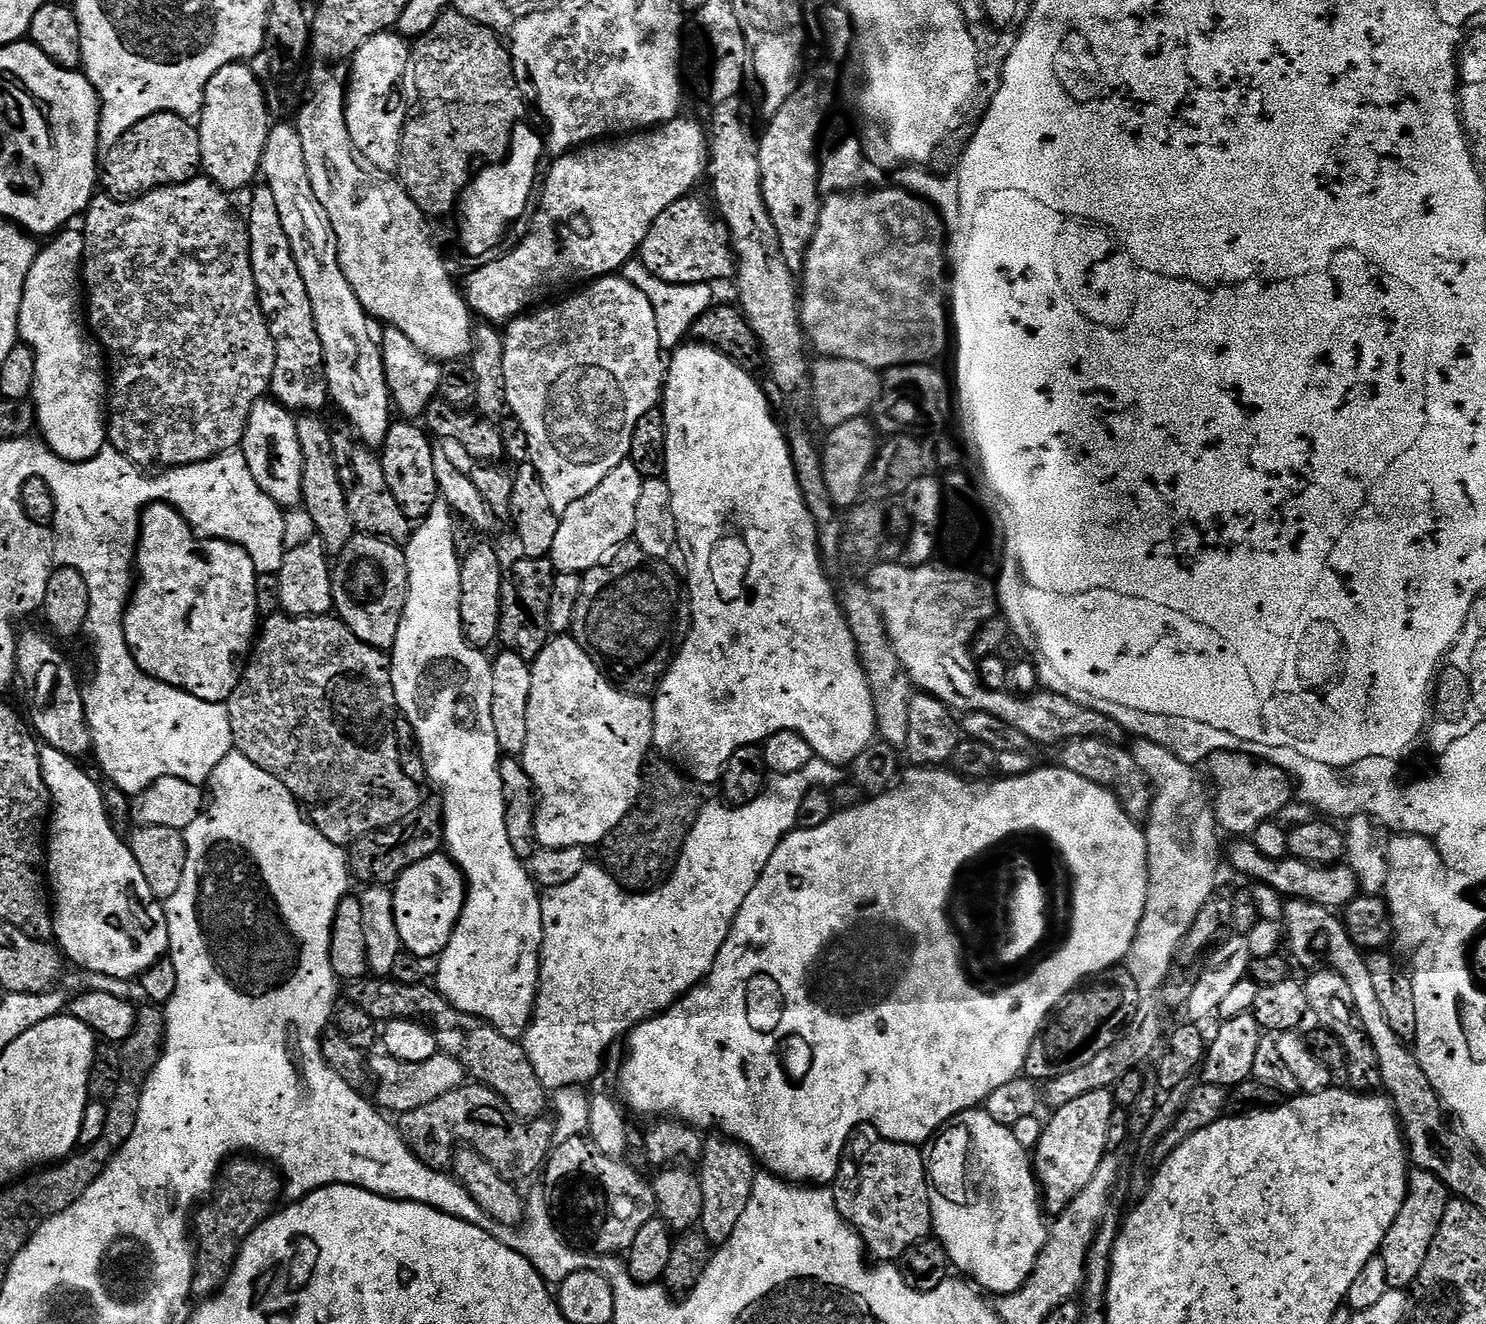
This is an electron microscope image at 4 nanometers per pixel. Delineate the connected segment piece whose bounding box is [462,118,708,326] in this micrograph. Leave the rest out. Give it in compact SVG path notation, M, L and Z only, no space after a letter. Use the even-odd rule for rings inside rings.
M684 119L611 142L581 146L553 159L548 177L542 180L544 197L528 237L509 256L481 263L481 268L474 269L462 283L471 311L480 315L481 321L504 326L539 305L539 300L555 288L619 273L620 267L639 253L658 214L685 199L700 175L705 175L708 137L701 125L699 128L694 121Z

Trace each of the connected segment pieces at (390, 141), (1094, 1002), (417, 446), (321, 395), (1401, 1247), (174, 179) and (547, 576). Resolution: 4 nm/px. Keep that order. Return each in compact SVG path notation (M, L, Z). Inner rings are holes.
M395 31L380 32L351 57L352 77L346 80L345 120L357 153L387 174L397 171L400 140L410 115L404 79L410 76L410 44Z
M1113 966L1107 972L1077 984L1052 1007L1052 1013L1038 1030L1026 1054L1023 1075L1033 1082L1047 1082L1062 1074L1070 1074L1070 1070L1078 1070L1078 1066L1086 1066L1086 1062L1092 1061L1097 1054L1102 1054L1102 1050L1114 1046L1121 1032L1132 1021L1132 1015L1136 1013L1136 1007L1140 1005L1141 999L1142 993L1136 989L1134 978L1120 966Z
M393 423L389 427L378 455L382 474L386 474L386 486L390 486L390 494L394 494L394 502L398 502L408 520L419 522L440 500L438 478L434 478L434 444L428 441L429 433L419 423L400 423L404 424Z
M259 187L251 189L252 201L248 204L246 223L256 293L276 347L276 365L270 392L283 408L293 413L320 414L324 407L329 407L330 397L328 379L324 373L324 351L314 322L314 310L310 306L306 282L302 282L298 262L294 262L290 242L282 230L274 190Z
M1417 1167L1409 1171L1408 1193L1402 1202L1402 1210L1398 1210L1378 1253L1382 1262L1386 1262L1389 1289L1411 1289L1422 1270L1422 1262L1426 1262L1426 1254L1430 1254L1430 1242L1434 1242L1434 1234L1438 1234L1438 1226L1442 1226L1442 1214L1446 1214L1449 1199L1448 1188L1432 1172Z
M159 112L150 118L142 118L114 147L107 149L102 160L102 188L113 200L130 200L152 192L155 188L168 188L171 184L185 184L195 180L201 175L200 159L202 158L202 146L197 125L191 119L183 116L175 116L172 112Z
M518 558L512 565L507 565L502 582L502 598L500 599L500 635L499 643L505 649L518 654L529 662L535 660L538 654L548 645L550 639L550 590L554 569L551 559L525 559Z

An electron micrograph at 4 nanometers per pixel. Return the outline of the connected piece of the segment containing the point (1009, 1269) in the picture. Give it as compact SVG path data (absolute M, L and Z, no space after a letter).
M977 1106L968 1109L966 1112L959 1112L955 1120L951 1121L931 1141L930 1149L932 1153L927 1153L927 1179L934 1191L932 1195L932 1226L935 1239L940 1241L941 1246L948 1251L948 1259L953 1269L961 1268L963 1275L969 1281L975 1282L981 1289L989 1288L1000 1296L1009 1296L1012 1292L1017 1292L1030 1278L1034 1266L1044 1249L1044 1243L1048 1240L1050 1231L1049 1225L1044 1225L1045 1209L1042 1207L1042 1193L1038 1187L1038 1181L1034 1171L1034 1160L1030 1155L1029 1149L1024 1148L1018 1143L1018 1138L1014 1138L1011 1128L1007 1128L1002 1122L994 1122L990 1114L984 1111L983 1107Z

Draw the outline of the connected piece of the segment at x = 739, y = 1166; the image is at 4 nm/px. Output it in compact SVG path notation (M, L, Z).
M712 1134L704 1141L698 1175L702 1186L702 1218L698 1228L709 1244L719 1246L730 1238L730 1234L734 1234L742 1213L746 1211L746 1202L750 1202L750 1190L754 1190L758 1175L758 1161L740 1141L723 1134Z

